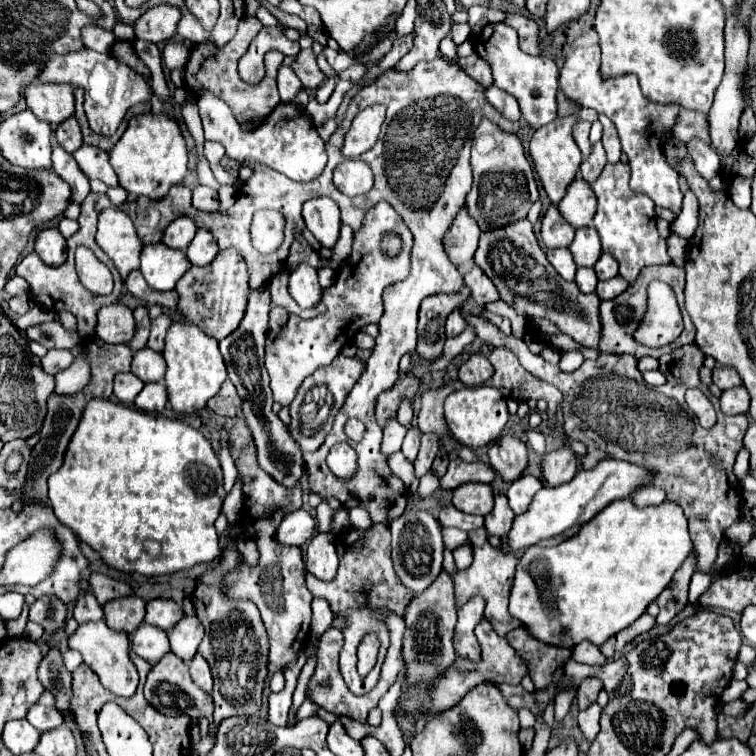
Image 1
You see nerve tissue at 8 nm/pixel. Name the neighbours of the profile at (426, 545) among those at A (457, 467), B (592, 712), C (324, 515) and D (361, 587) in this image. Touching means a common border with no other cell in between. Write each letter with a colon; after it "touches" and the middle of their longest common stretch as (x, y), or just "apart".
A: apart
B: apart
C: apart
D: touches (392, 563)

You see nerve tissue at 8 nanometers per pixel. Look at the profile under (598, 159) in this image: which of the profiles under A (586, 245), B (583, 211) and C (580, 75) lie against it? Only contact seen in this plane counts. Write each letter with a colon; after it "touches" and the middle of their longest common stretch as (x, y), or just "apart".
A: apart
B: touches (583, 178)
C: apart

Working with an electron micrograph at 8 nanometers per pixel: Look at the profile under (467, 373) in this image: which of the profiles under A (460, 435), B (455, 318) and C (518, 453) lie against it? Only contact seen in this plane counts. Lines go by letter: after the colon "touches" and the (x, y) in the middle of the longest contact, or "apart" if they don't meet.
A: touches (474, 386)
B: apart
C: apart

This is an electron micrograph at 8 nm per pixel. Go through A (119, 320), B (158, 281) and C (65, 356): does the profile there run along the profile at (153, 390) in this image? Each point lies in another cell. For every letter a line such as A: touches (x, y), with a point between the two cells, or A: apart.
A: apart
B: apart
C: apart

